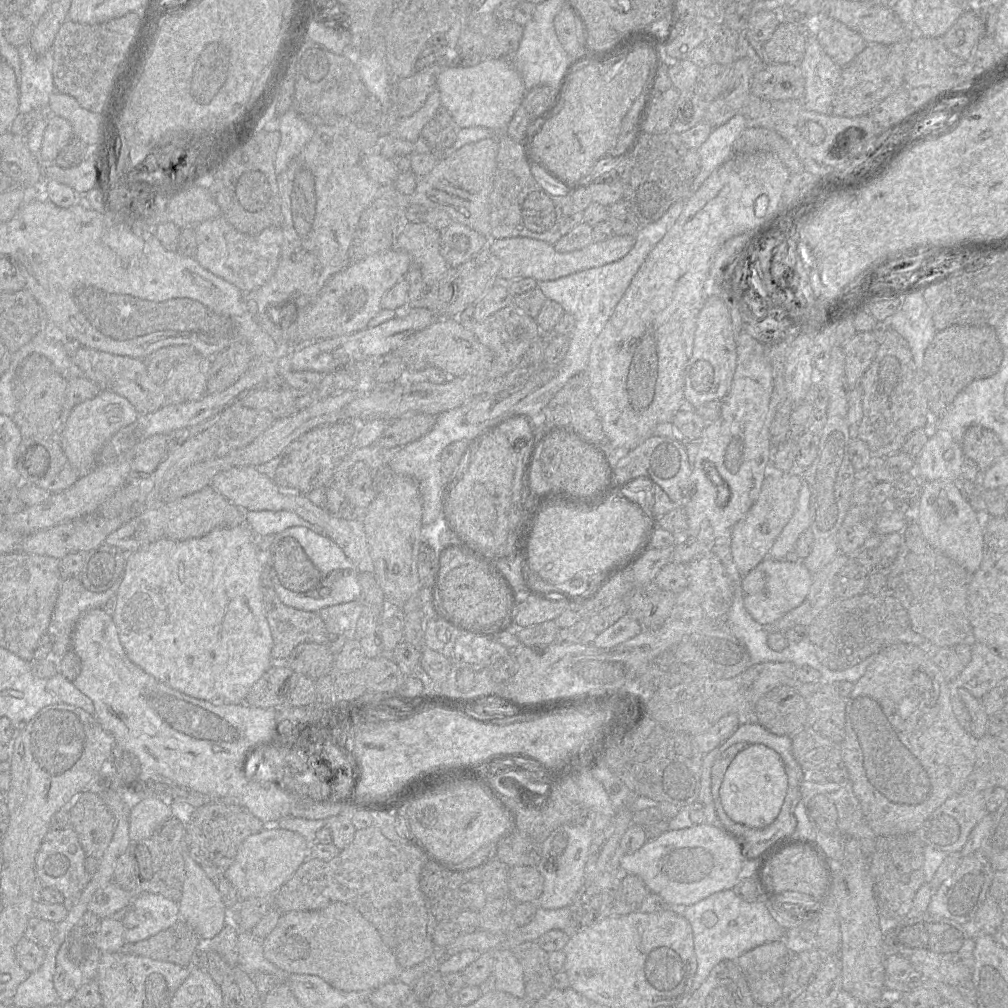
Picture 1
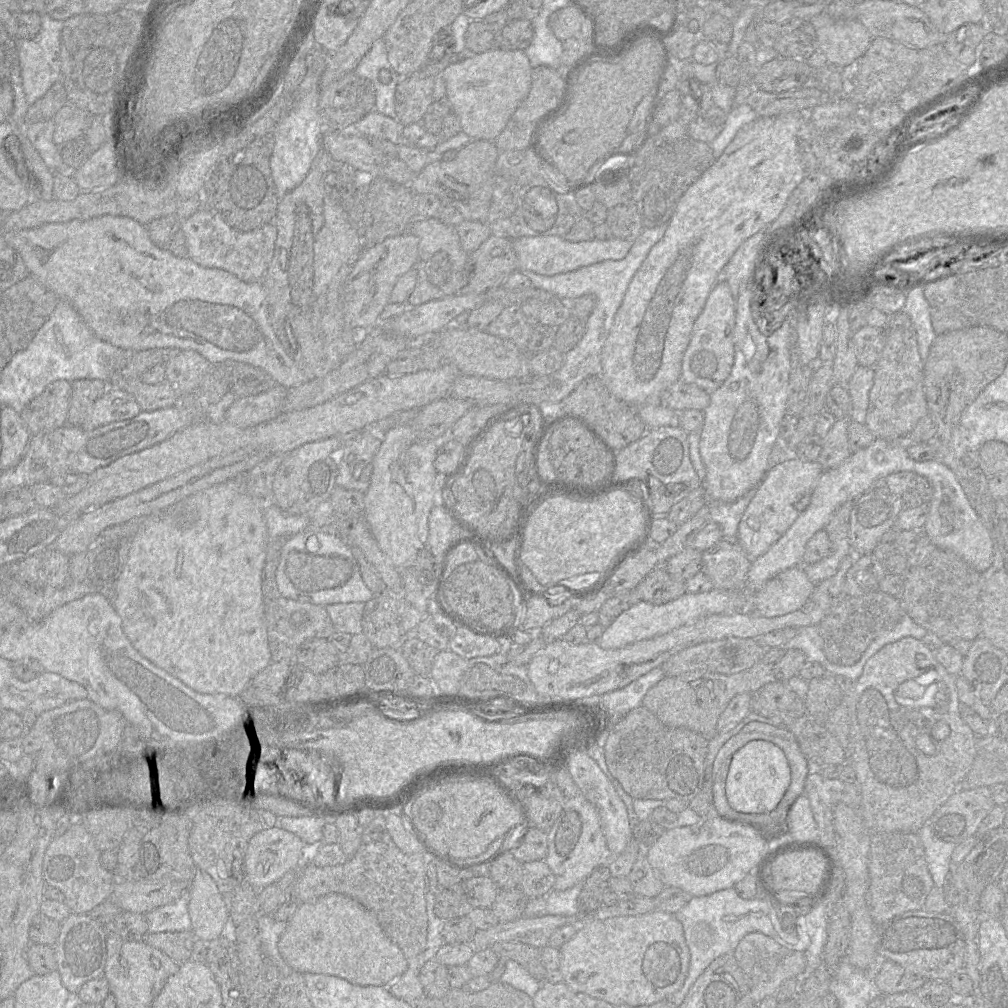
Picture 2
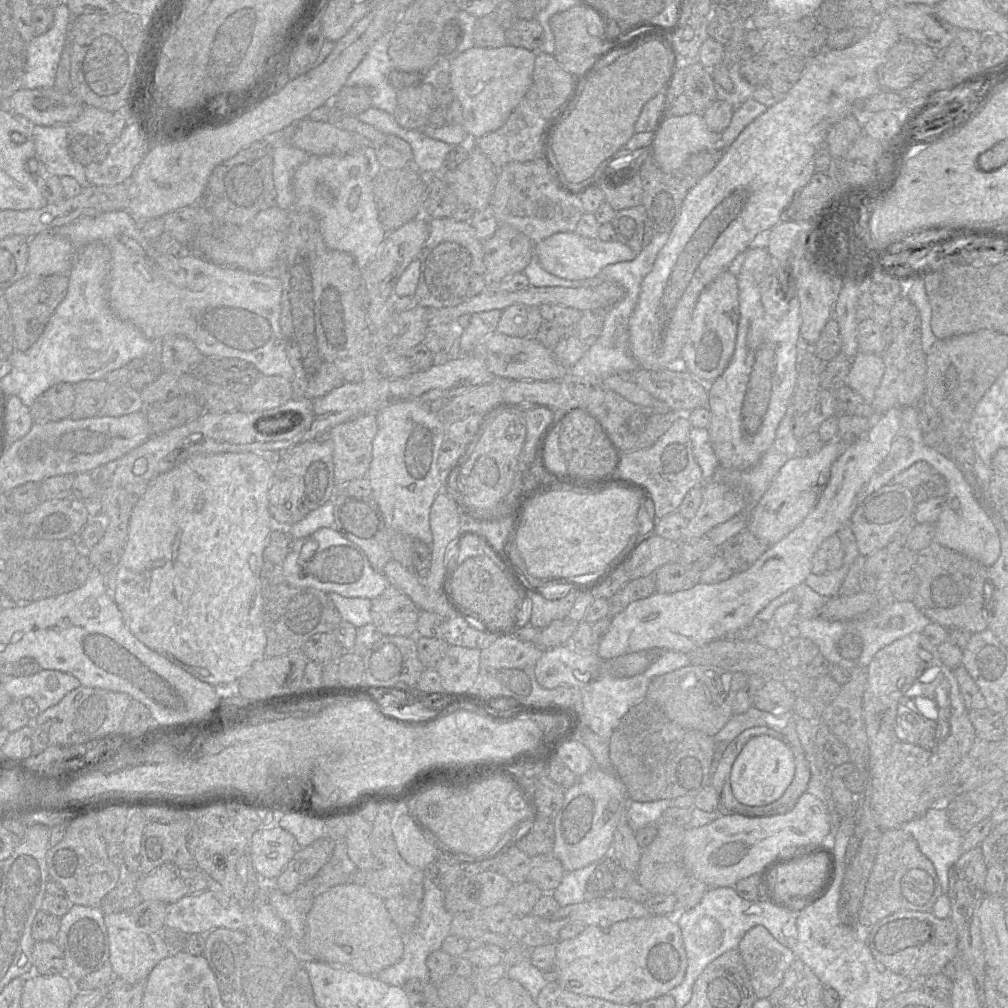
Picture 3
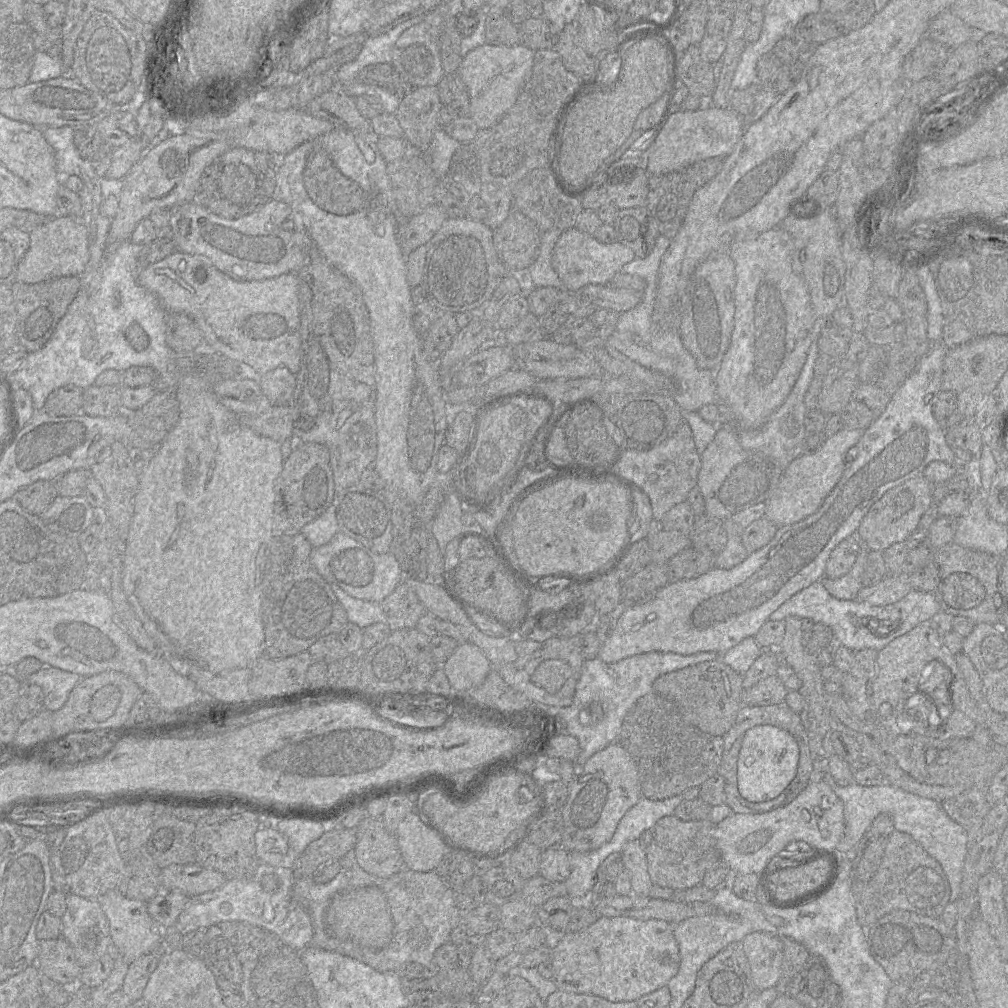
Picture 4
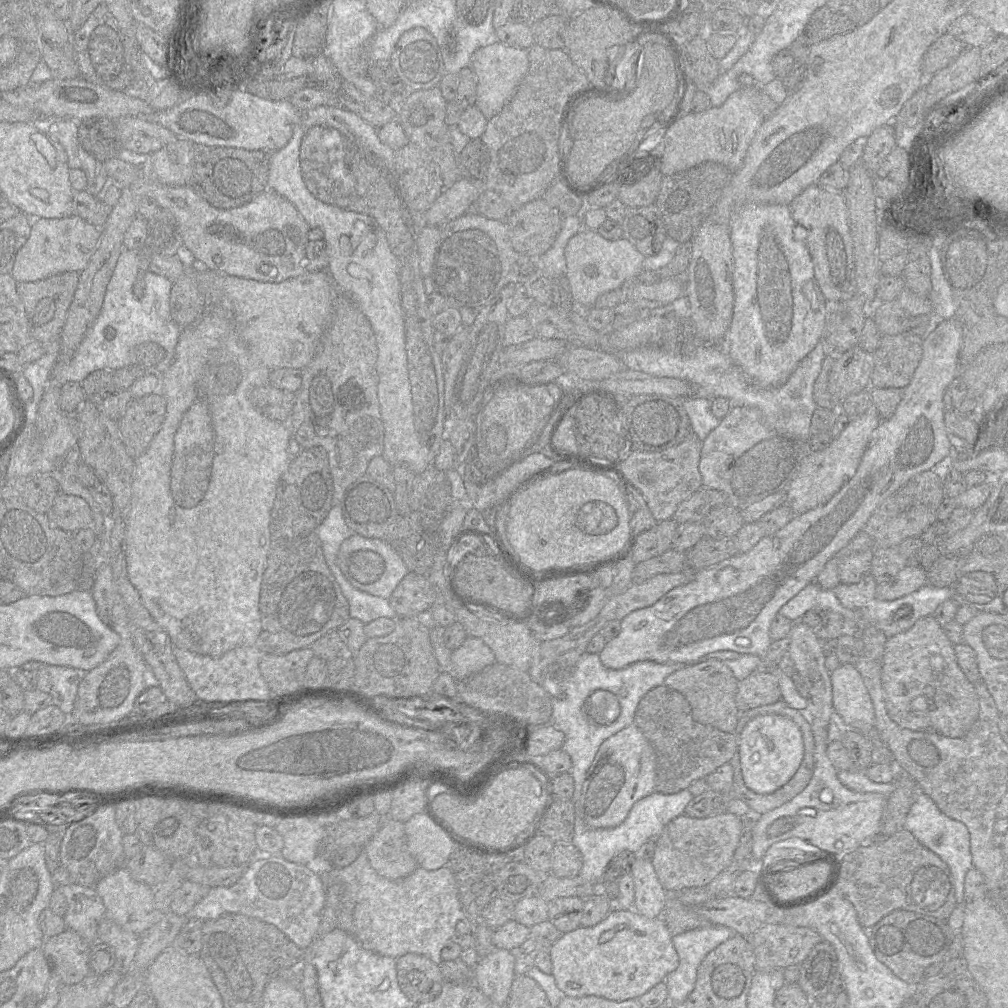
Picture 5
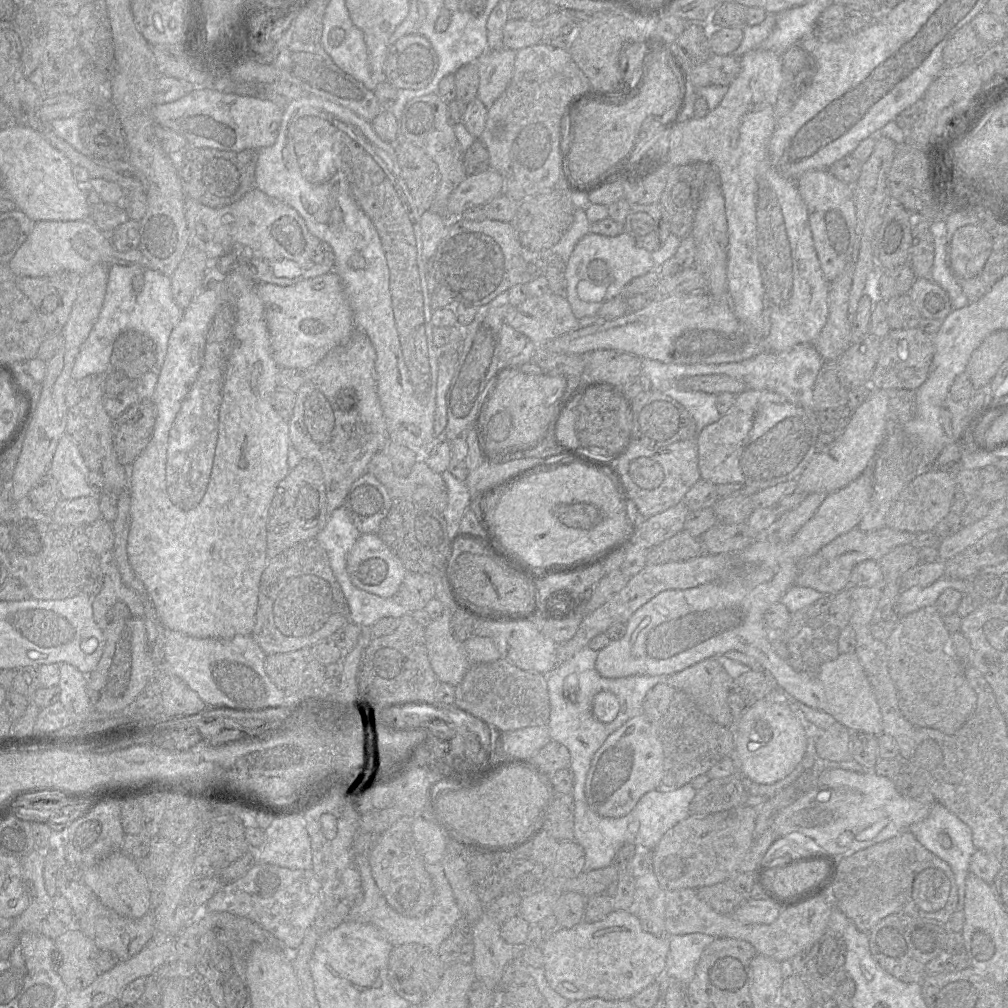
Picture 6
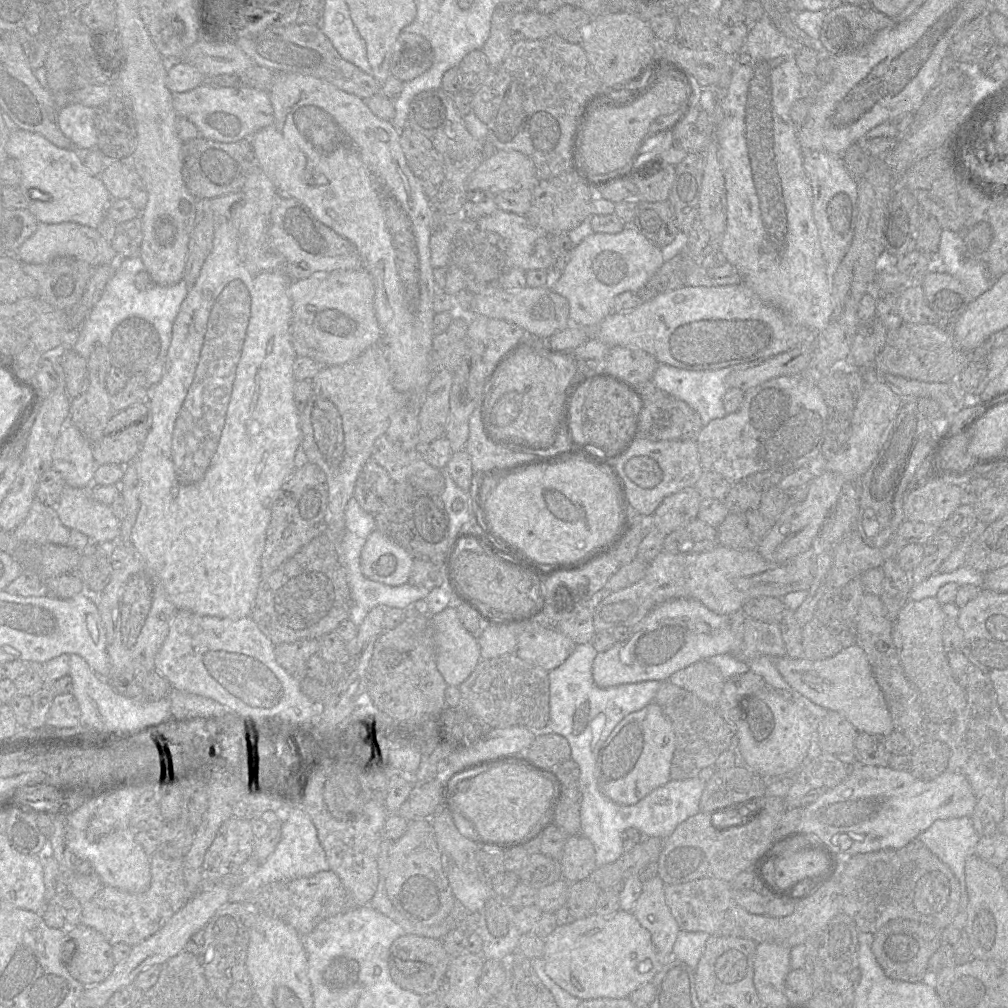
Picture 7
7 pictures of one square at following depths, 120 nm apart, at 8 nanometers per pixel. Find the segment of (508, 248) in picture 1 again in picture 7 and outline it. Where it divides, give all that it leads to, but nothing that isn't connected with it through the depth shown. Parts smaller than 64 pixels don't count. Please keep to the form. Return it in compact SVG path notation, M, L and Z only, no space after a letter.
M633 228L620 233L592 233L575 246L568 264L549 287L569 302L570 323L593 329L613 313L613 302L623 292L638 292L663 265L661 248Z

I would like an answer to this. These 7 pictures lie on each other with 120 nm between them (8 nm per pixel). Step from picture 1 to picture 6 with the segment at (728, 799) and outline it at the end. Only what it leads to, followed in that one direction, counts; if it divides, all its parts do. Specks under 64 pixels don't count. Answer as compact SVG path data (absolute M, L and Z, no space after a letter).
M763 698L735 719L733 728L737 769L753 782L774 784L791 774L802 761L808 744L808 731L787 704Z

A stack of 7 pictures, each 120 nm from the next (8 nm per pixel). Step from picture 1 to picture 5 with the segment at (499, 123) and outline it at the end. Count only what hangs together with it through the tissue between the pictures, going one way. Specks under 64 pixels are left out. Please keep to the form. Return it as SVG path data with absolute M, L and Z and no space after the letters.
M494 39L474 52L470 67L477 77L475 106L490 120L503 110L526 76L529 69L528 51Z

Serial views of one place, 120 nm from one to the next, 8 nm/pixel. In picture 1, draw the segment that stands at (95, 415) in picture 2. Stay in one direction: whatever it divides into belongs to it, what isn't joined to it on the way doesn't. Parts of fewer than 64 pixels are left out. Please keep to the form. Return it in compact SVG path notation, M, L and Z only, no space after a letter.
M101 391L97 396L76 405L62 430L58 441L71 466L79 476L92 471L96 456L102 446L120 429L134 423L139 416L134 406L123 396L111 391Z

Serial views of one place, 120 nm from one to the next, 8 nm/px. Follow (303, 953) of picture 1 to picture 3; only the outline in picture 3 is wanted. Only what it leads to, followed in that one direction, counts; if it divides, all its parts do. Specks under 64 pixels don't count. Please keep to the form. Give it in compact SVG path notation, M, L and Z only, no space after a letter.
M345 882L315 897L306 918L303 949L316 960L343 966L363 975L377 976L380 971L401 960L404 945L402 933L392 920L382 898L364 885Z

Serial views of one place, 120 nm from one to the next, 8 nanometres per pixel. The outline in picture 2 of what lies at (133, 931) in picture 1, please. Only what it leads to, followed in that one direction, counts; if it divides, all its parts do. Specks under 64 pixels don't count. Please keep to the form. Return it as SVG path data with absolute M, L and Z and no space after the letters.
M184 893L174 902L145 913L148 933L192 930L189 901L189 894Z

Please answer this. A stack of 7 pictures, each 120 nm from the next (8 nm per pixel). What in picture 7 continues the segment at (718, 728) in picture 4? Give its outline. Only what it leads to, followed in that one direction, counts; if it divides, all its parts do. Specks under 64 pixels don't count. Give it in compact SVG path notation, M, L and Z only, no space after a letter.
M701 660L675 672L667 681L694 693L706 704L718 707L725 680L717 666Z

